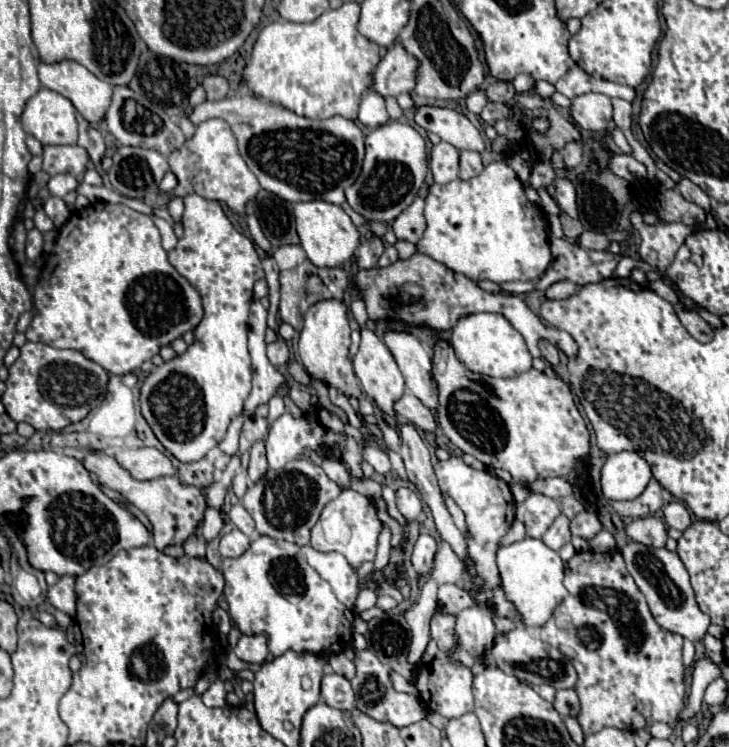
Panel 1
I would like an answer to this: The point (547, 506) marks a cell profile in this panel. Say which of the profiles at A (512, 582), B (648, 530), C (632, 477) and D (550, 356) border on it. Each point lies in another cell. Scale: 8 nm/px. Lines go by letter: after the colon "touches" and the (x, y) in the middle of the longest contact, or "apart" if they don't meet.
A: touches (534, 537)
B: apart
C: apart
D: apart

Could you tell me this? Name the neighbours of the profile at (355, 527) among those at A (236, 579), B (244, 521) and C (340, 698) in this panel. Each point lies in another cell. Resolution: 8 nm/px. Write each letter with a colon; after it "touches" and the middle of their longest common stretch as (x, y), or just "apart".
A: touches (334, 551)
B: apart
C: apart

